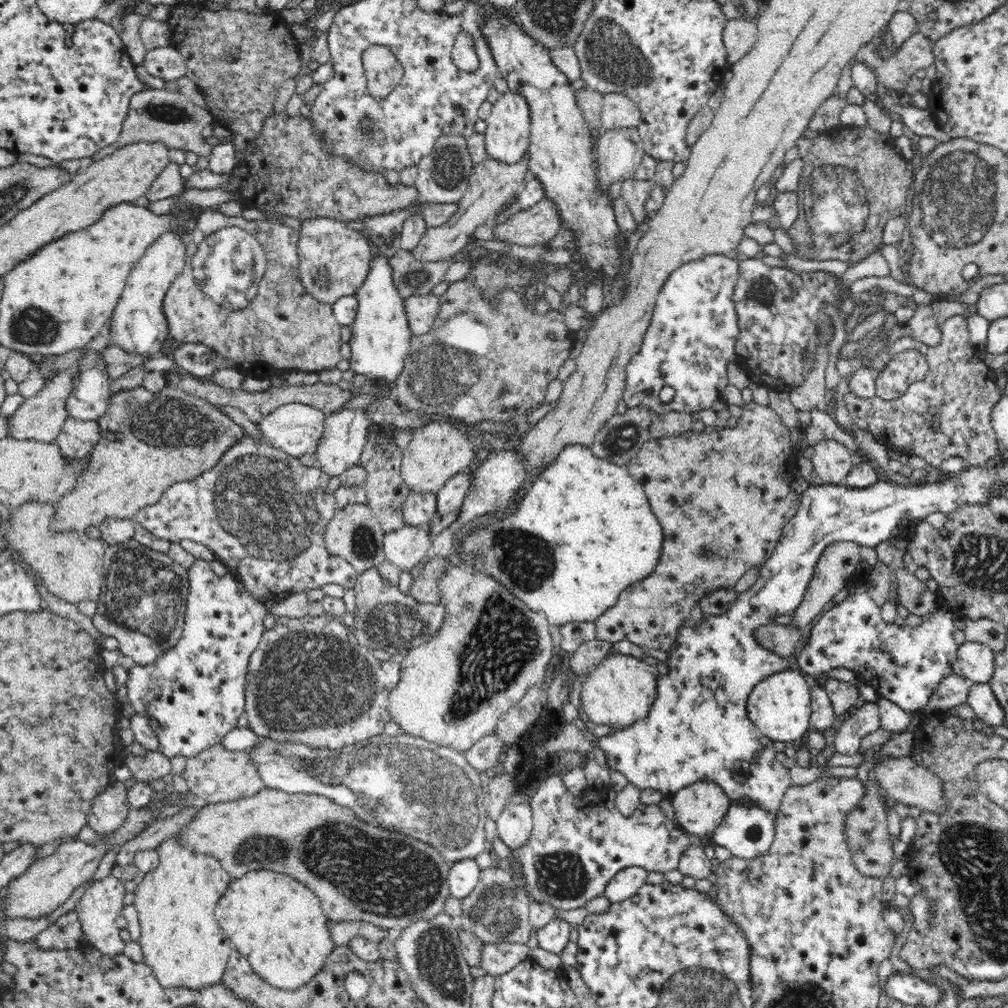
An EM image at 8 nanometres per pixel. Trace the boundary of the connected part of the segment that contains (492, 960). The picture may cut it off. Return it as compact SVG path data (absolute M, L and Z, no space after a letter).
M522 943L484 944L481 967L493 977L510 972L517 964L530 958L532 949Z

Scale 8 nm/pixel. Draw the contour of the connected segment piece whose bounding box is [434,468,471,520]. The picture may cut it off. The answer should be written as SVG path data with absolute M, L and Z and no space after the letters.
M471 468L446 481L436 494L436 519L439 520L458 511L470 486Z

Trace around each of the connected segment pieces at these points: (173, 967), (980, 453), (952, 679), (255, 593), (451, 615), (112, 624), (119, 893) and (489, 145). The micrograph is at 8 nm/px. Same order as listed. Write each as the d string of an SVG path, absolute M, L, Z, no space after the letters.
M176 837L166 839L157 848L159 865L147 872L135 890L134 908L138 911L140 937L137 943L143 951L143 962L150 967L152 975L164 989L198 989L214 986L222 980L230 955L236 950L226 938L215 917L217 902L224 896L230 884L230 874L220 861L210 855L193 853L178 843Z
M956 315L948 318L942 326L942 331L943 337L937 347L929 347L913 336L900 336L885 352L879 353L873 363L872 368L880 372L896 352L916 349L925 356L929 364L929 371L923 381L911 384L900 398L893 401L884 401L876 396L860 399L852 393L846 393L846 409L858 429L870 432L883 444L894 444L909 455L921 456L927 460L930 467L940 468L941 462L950 456L962 456L969 466L986 466L990 458L992 462L998 462L1005 452L997 439L991 418L994 406L1004 395L1003 389L995 383L990 367L983 360L982 351L972 344L965 316Z
M951 673L944 676L936 686L936 690L931 694L928 704L921 709L926 713L948 710L966 703L966 696L970 690L970 683L962 676Z
M243 435L220 457L218 464L184 482L174 482L160 496L156 504L141 508L134 518L148 532L162 540L178 543L191 540L212 550L216 560L228 567L250 595L268 606L292 593L307 592L326 584L340 584L345 589L354 588L357 570L341 556L327 551L326 525L340 508L333 504L327 492L331 476L319 466L299 462L275 446L270 446L255 436Z
M458 557L449 558L449 567L439 580L440 595L442 595L442 606L448 611L448 618L444 620L442 630L438 632L436 638L432 638L432 642L422 644L416 648L411 648L410 653L403 659L400 659L400 681L391 689L388 698L388 715L396 724L400 724L400 728L405 734L411 735L418 739L419 742L434 745L435 747L452 747L458 752L464 753L470 749L476 742L479 742L484 736L495 733L498 721L504 718L506 714L522 700L524 694L532 686L542 686L546 682L546 671L552 659L552 649L555 645L550 637L549 623L547 617L542 612L533 612L526 608L526 604L513 596L506 587L500 586L498 581L492 579L484 573L476 573L472 567L466 567L458 561Z
M135 539L108 545L103 558L105 564L101 594L96 600L98 609L91 618L102 638L114 637L122 656L131 658L139 666L154 664L159 656L180 641L185 626L186 600L189 592L188 569L172 560L167 554L143 546Z
M113 875L94 883L84 892L76 903L75 911L78 915L80 926L84 931L85 944L92 946L105 955L122 955L125 942L121 937L121 930L116 926L116 918L122 914L124 895L127 894L125 884Z
M507 91L493 104L492 114L486 118L485 150L490 159L503 164L518 164L526 154L529 154L531 119L530 109L524 97Z

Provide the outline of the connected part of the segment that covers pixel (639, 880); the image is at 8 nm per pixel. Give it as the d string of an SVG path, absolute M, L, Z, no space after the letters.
M640 867L625 868L606 886L602 896L611 903L622 902L645 886L647 877L648 871Z

